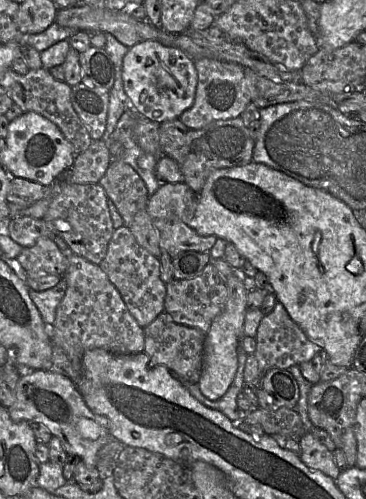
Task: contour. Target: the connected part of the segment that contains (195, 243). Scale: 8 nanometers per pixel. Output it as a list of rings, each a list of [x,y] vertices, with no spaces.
[[[162,182],[157,191],[148,197],[146,212],[159,235],[159,246],[162,252],[171,257],[182,251],[208,253],[217,241],[216,236],[198,234],[190,223],[197,208],[197,194],[185,183]]]

